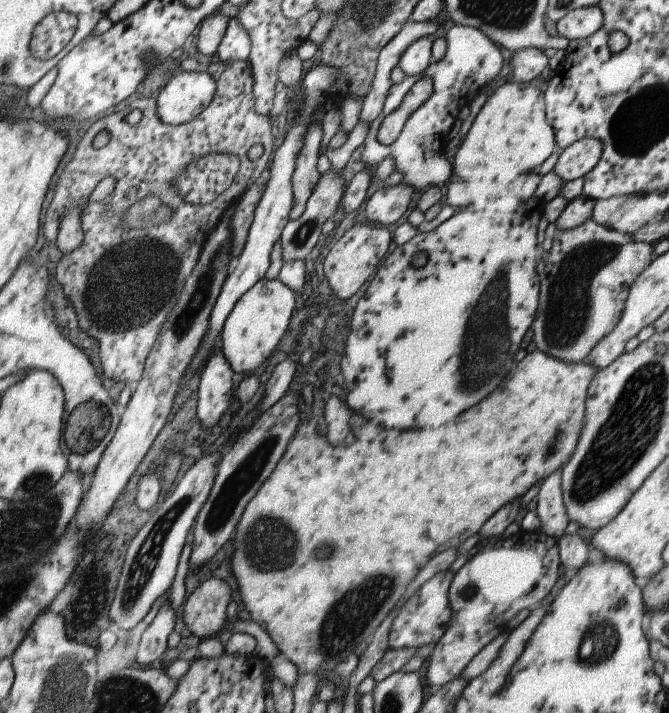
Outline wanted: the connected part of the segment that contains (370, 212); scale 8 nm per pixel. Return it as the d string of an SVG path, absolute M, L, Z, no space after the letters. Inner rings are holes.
M400 182L397 185L381 187L366 202L366 216L383 226L397 224L413 202L416 188Z

